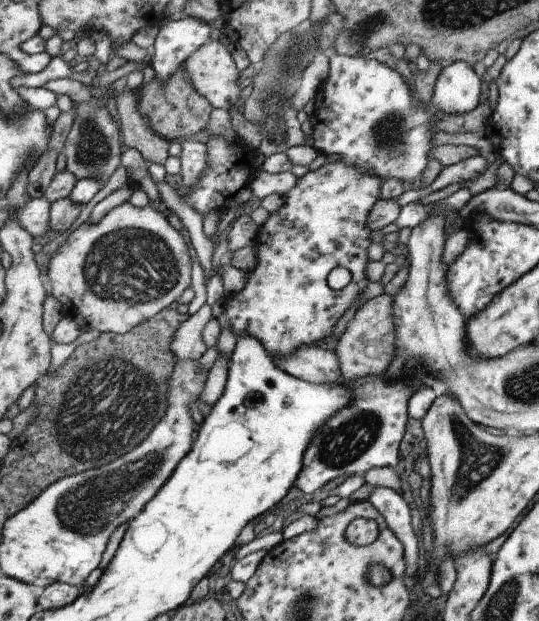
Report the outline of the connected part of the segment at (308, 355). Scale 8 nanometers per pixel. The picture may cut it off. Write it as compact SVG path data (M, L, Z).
M317 345L302 346L285 357L271 360L287 374L313 385L340 379L336 354Z

